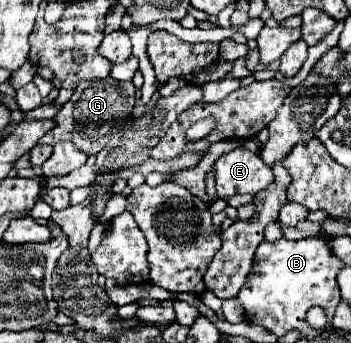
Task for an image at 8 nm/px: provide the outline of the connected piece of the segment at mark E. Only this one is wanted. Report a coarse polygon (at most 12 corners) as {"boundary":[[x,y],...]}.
{"boundary":[[246,147],[214,163],[218,197],[256,195],[272,167]]}

